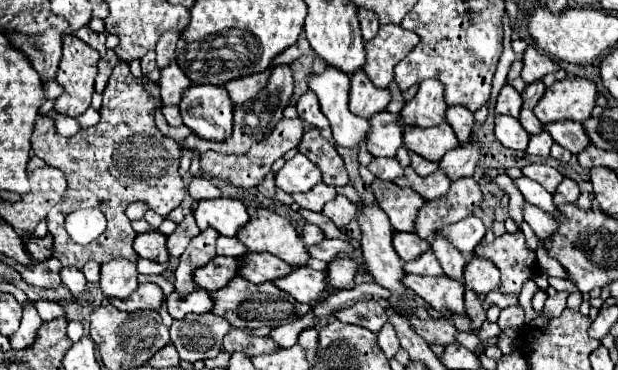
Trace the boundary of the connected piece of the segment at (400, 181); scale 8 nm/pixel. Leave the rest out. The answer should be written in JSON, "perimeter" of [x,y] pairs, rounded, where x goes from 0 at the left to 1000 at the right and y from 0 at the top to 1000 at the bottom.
{"perimeter":[[[660,451],[660,457],[654,457],[654,478],[644,478],[638,495],[641,495],[644,505],[663,505],[663,511],[670,511],[676,527],[683,527],[686,538],[702,543],[702,538],[712,538],[715,527],[725,522],[725,505],[728,505],[731,489],[728,489],[728,478],[722,473],[722,462],[715,462],[715,457],[702,462],[702,468],[693,473],[693,478],[680,478],[680,473],[673,473],[673,468]]]}

